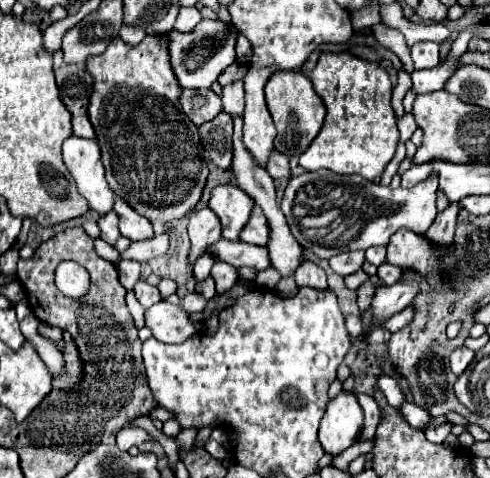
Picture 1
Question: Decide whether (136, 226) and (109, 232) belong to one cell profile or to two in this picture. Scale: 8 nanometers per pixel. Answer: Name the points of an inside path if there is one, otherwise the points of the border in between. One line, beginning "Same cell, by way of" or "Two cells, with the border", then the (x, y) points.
Two cells, with the border (113, 210), (118, 214), (119, 217), (119, 230), (121, 236)

